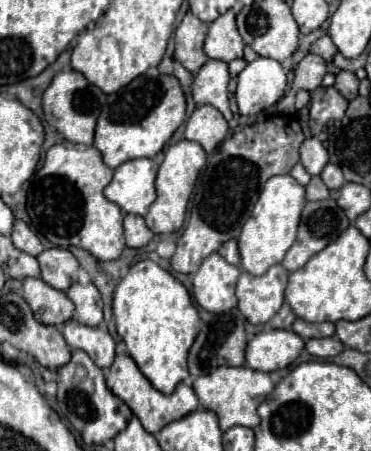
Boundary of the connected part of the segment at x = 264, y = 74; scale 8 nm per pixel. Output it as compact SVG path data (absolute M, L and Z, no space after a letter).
M257 58L249 62L237 76L235 100L241 116L257 116L273 106L285 92L287 72L271 58Z

